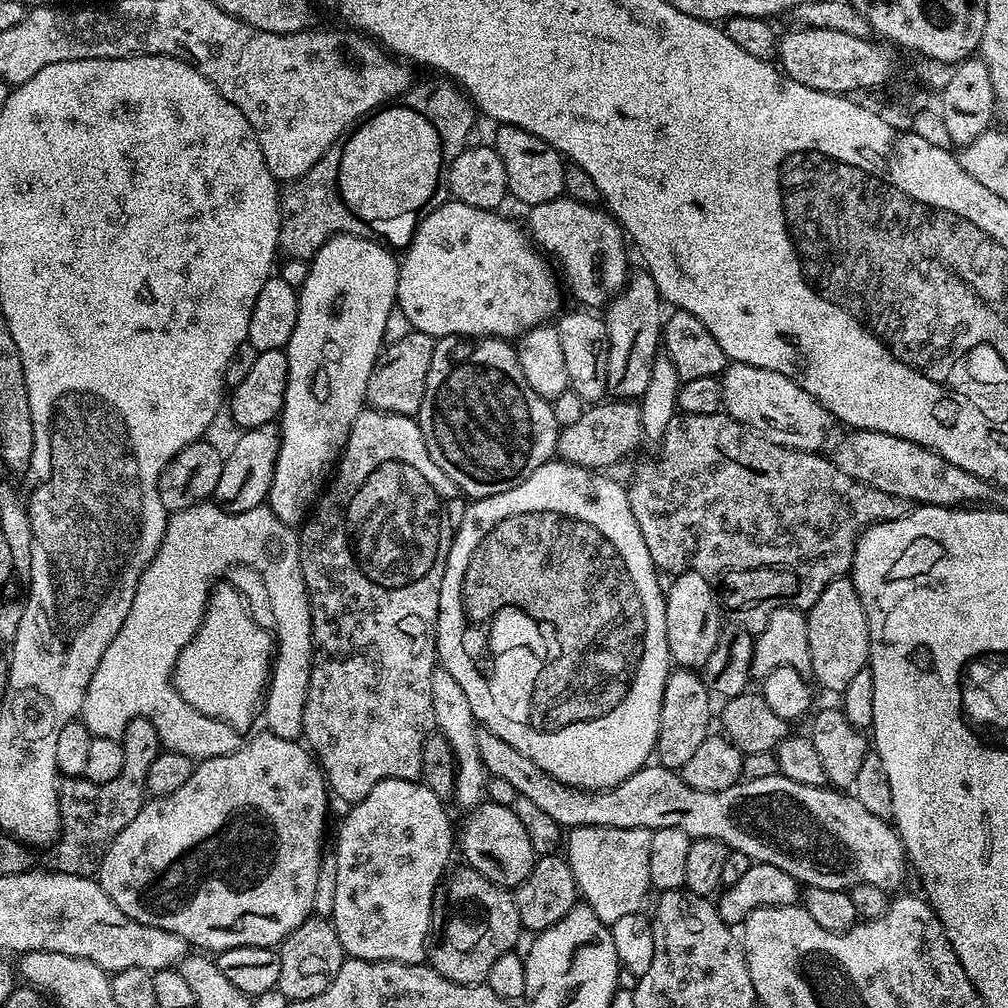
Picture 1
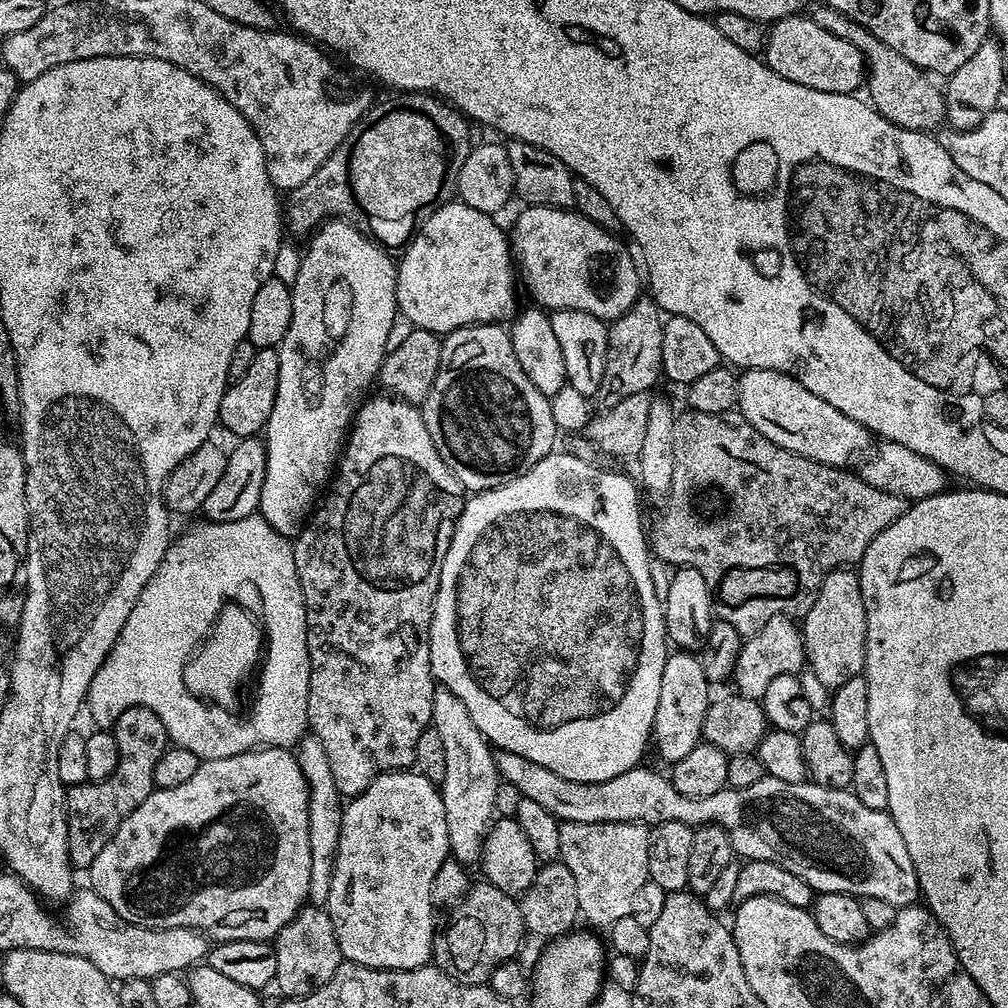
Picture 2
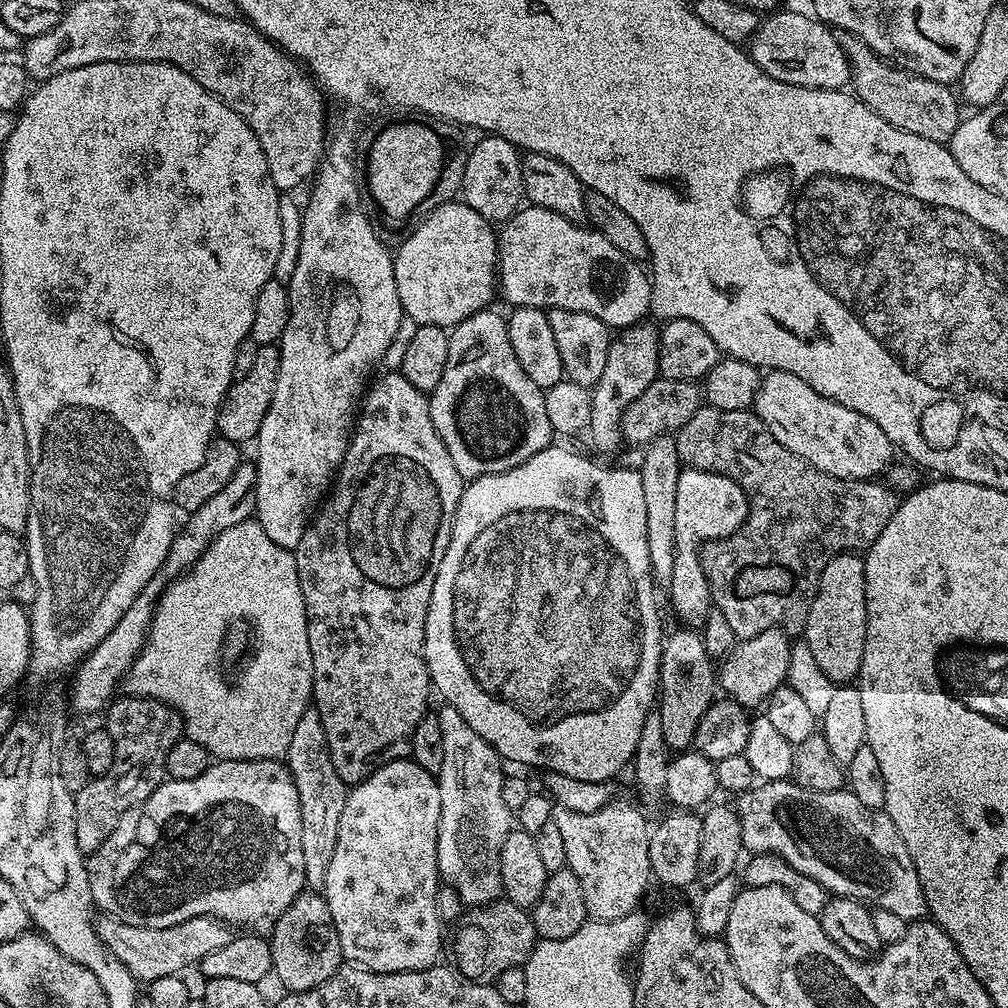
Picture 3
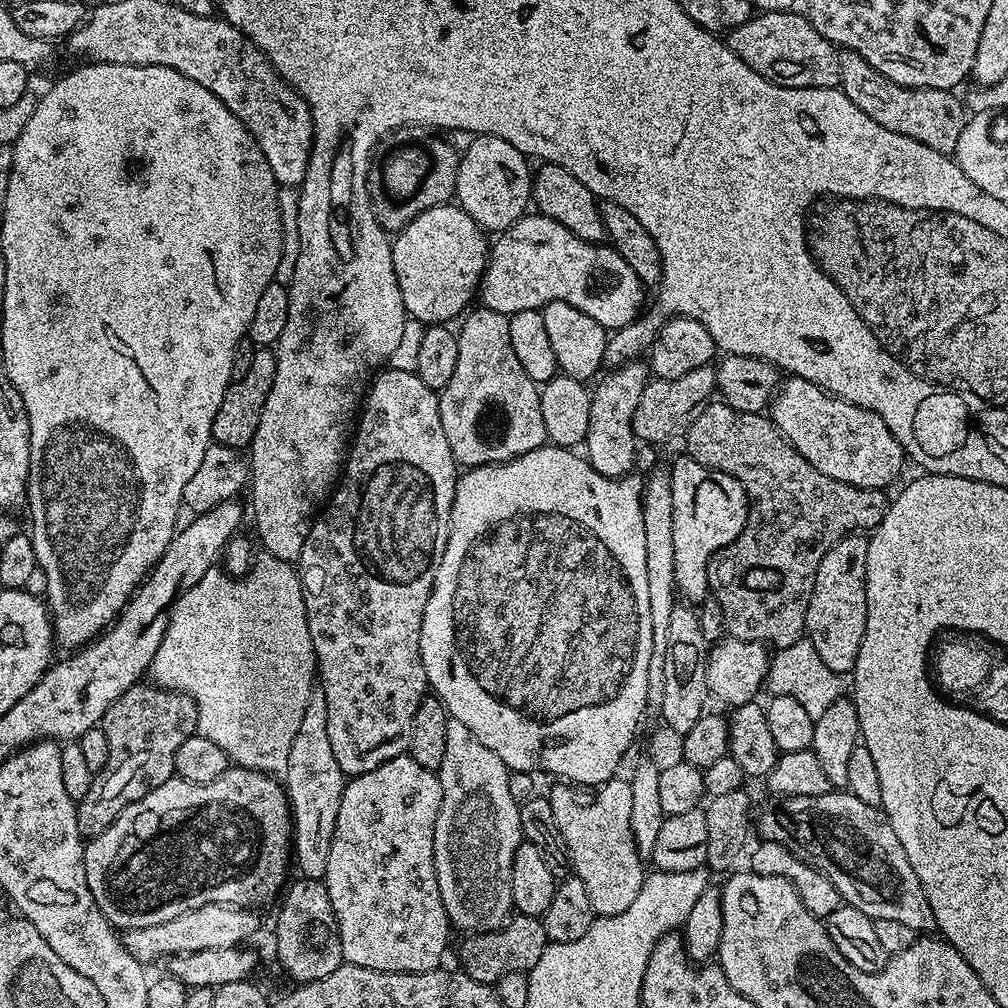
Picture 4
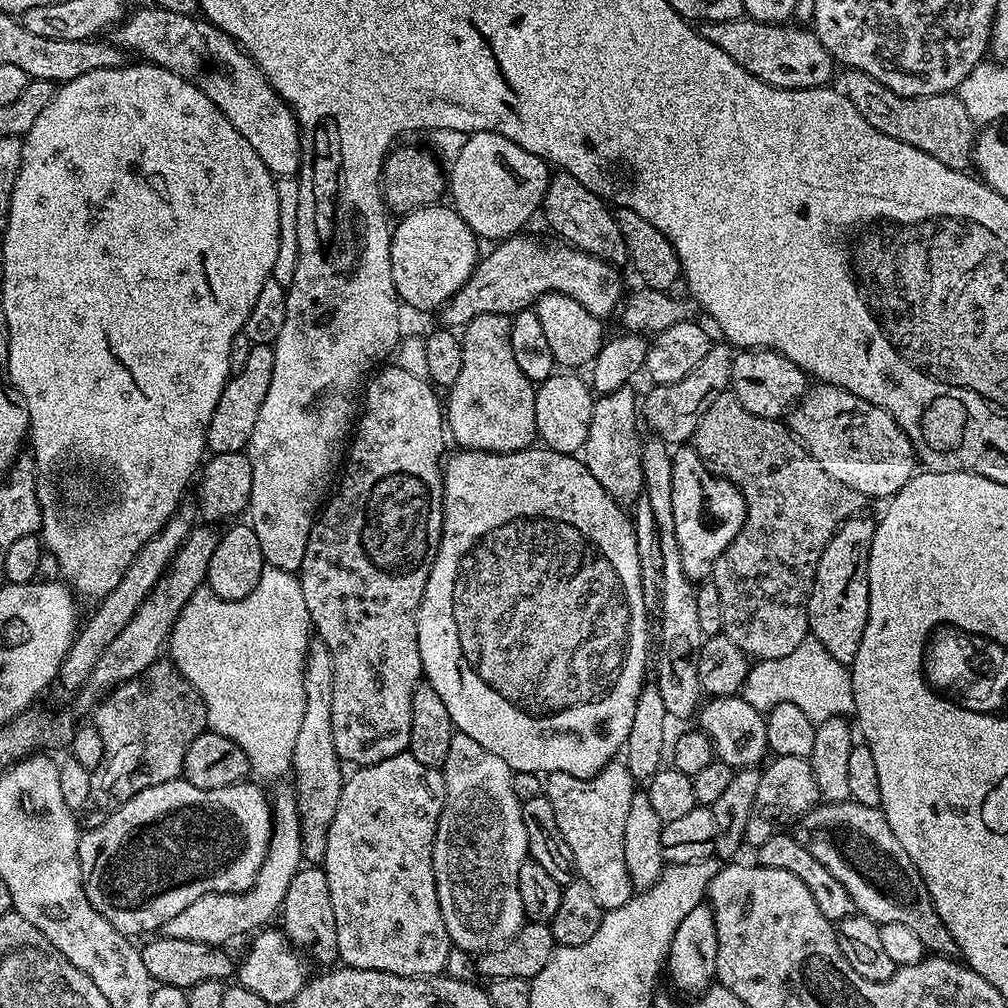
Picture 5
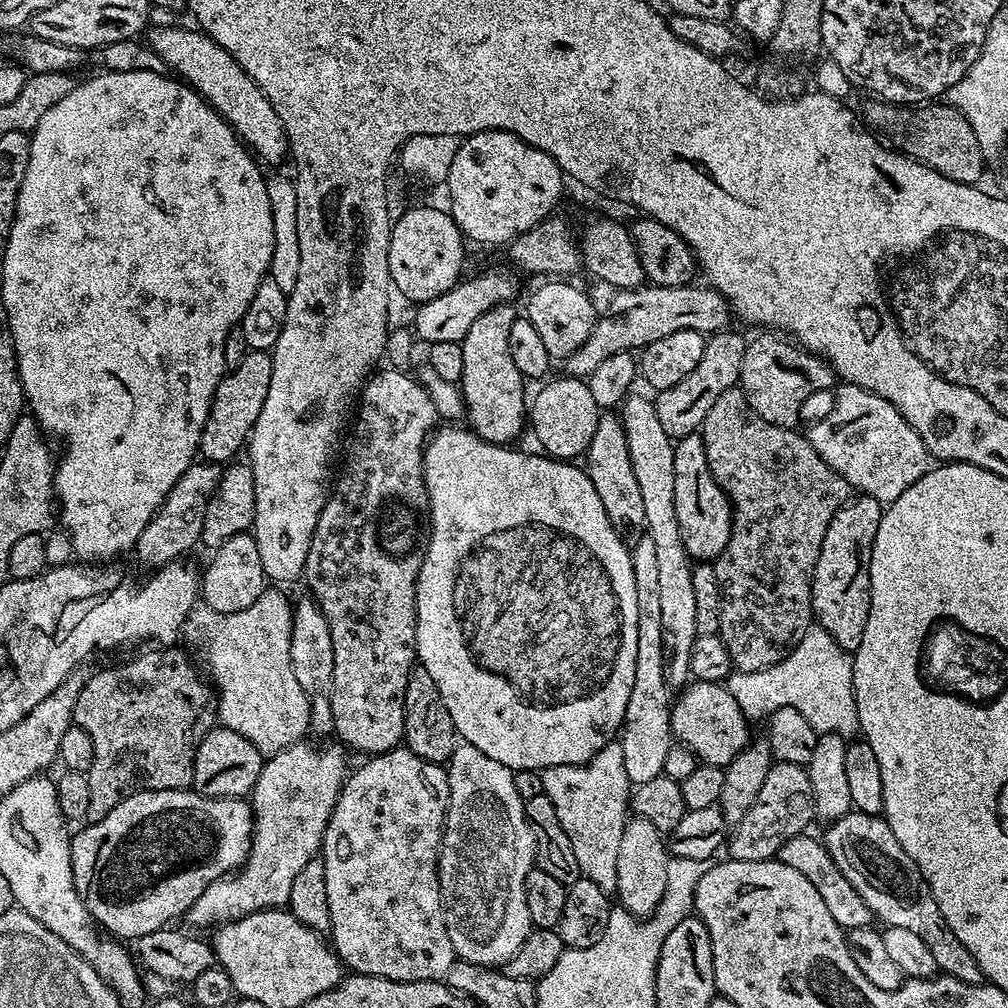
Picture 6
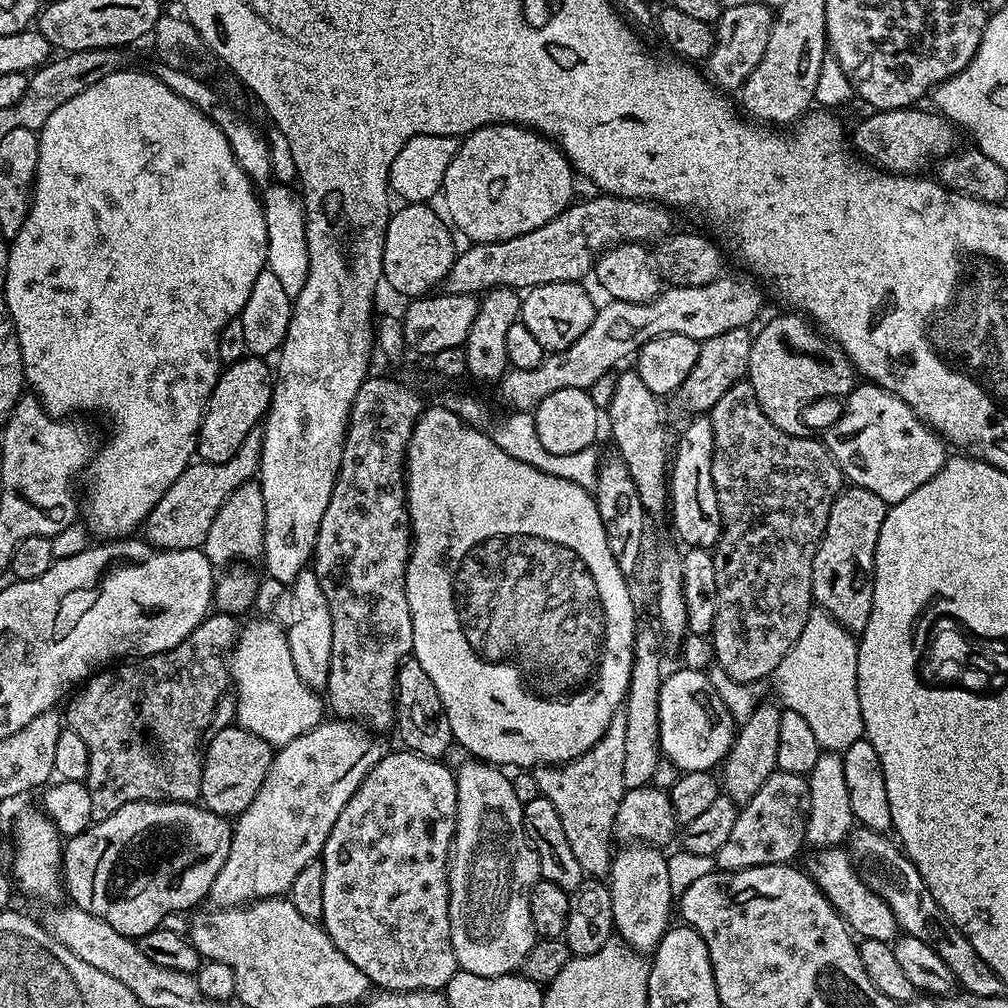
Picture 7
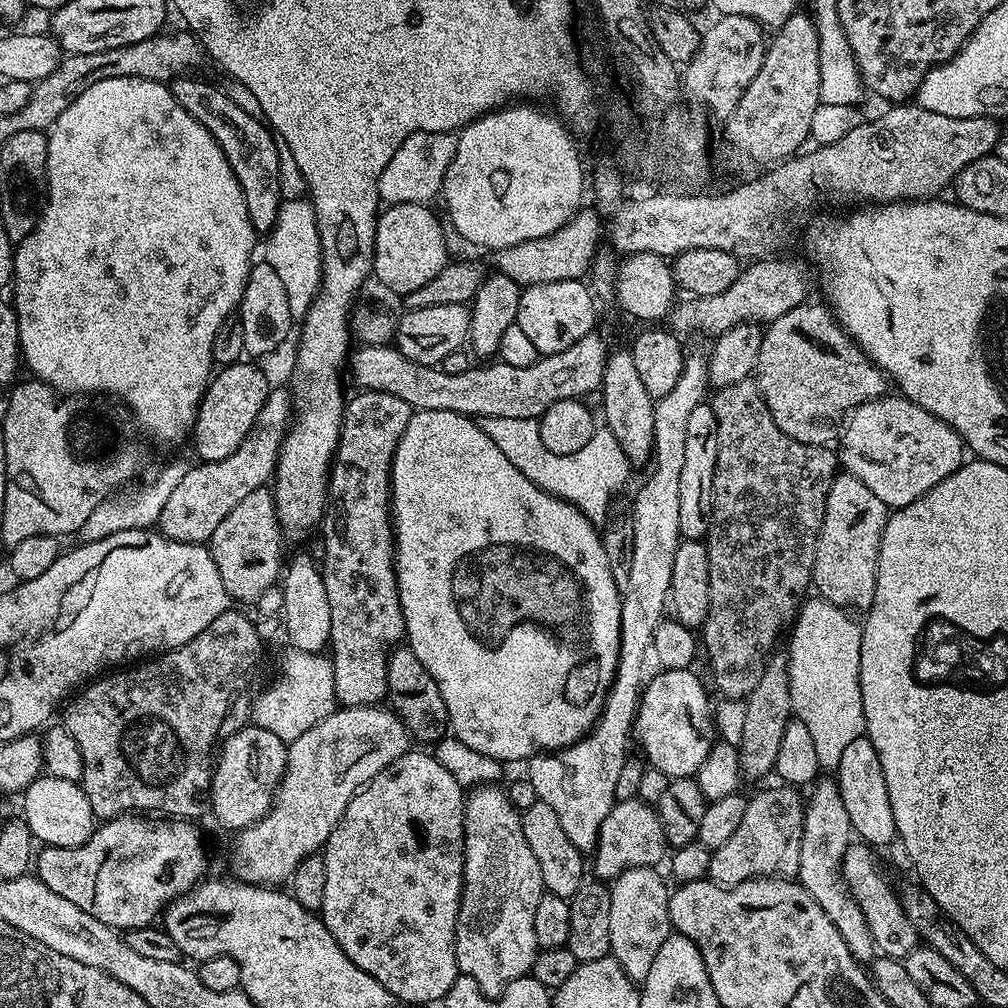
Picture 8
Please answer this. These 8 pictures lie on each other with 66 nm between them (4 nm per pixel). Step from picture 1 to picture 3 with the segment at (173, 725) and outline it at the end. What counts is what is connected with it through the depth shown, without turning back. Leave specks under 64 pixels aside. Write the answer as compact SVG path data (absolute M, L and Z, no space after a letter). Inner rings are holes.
M255 519L238 522L216 536L195 564L169 584L156 603L148 639L122 681L127 695L149 696L175 708L182 717L183 735L198 742L213 759L236 761L283 759L299 719L311 705L312 686L306 602L302 598L295 553L267 537ZM240 612L252 612L248 626L255 631L254 646L235 684L230 684L220 677L220 647L228 629L236 624L232 616L240 616Z

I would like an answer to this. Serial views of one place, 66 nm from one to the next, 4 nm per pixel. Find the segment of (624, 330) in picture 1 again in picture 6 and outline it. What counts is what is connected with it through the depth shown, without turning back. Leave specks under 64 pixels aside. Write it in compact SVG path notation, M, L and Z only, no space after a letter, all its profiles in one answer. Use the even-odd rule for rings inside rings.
M608 410L601 415L594 436L590 439L586 460L588 477L590 482L594 482L594 490L598 490L598 498L602 498L606 518L610 518L614 530L620 533L625 541L639 540L646 532L646 513L642 507L642 493L638 481L634 478L634 466L630 462L630 446L626 446L626 430L615 411Z

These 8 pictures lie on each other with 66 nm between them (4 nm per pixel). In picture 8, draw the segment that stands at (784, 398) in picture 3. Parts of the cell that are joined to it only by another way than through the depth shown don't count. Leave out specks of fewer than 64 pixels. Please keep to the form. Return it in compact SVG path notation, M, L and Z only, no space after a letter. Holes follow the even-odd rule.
M899 394L856 405L846 423L838 447L843 471L866 482L890 510L910 506L966 460L964 439L950 425Z

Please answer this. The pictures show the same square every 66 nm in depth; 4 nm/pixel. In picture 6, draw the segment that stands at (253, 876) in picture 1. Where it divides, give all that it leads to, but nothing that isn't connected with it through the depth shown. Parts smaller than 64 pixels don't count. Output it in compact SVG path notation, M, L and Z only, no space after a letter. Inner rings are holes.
M186 788L134 792L118 802L106 818L84 826L77 836L75 833L71 837L74 886L84 897L93 921L105 933L128 942L169 927L179 916L181 919L206 886L235 873L252 849L252 806L247 799L235 796L210 798Z

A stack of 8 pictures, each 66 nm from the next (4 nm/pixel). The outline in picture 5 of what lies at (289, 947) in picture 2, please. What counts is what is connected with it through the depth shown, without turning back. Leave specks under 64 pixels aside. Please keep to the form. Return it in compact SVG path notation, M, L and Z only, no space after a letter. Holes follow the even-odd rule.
M301 866L290 878L290 890L282 909L282 931L288 941L309 961L317 960L324 966L332 966L340 960L338 950L338 926L334 922L334 902L330 902L330 882L320 866Z

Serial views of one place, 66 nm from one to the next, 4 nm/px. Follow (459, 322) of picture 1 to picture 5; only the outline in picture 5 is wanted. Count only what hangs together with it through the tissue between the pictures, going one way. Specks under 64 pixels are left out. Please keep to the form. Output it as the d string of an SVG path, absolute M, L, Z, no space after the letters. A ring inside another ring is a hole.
M428 204L425 208L416 208L401 218L400 225L392 228L390 270L394 278L396 295L407 307L409 304L420 312L435 313L443 308L447 300L458 294L458 290L462 290L462 286L468 281L478 263L477 236L472 233L470 226L466 226L466 222L456 213L455 208L444 204Z

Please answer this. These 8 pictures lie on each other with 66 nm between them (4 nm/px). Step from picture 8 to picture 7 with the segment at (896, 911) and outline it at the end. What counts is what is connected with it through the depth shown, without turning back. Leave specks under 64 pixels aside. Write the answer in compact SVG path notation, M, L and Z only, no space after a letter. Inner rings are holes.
M837 846L812 854L806 865L806 871L820 888L820 892L832 904L832 909L844 919L845 924L857 937L865 940L877 940L892 944L898 936L898 925L890 906L866 886L866 882L857 872L855 863L843 847Z

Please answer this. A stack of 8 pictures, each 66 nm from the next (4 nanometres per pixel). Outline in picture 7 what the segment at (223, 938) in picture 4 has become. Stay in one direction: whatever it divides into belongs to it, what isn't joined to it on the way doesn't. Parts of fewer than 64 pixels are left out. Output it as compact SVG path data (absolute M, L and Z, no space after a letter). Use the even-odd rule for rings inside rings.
M328 718L306 734L279 745L254 802L235 821L230 854L212 883L211 903L235 908L288 893L302 866L321 859L338 814L366 774L386 755L380 740L363 724Z

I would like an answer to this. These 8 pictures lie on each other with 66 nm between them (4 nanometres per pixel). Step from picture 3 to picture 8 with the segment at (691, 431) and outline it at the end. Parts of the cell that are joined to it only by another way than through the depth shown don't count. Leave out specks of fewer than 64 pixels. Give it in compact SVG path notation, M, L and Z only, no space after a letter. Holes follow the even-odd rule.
M749 378L719 389L711 397L714 418L718 418L718 462L714 466L714 482L712 483L712 525L706 537L710 554L710 610L702 629L702 648L708 651L708 668L716 679L716 688L721 697L729 700L744 700L758 686L758 678L762 678L768 657L777 647L776 639L795 621L805 599L804 591L812 584L812 567L816 543L822 530L822 518L826 514L826 498L830 494L832 480L838 475L838 456L831 447L819 444L803 444L778 430L770 410L760 393L760 385Z

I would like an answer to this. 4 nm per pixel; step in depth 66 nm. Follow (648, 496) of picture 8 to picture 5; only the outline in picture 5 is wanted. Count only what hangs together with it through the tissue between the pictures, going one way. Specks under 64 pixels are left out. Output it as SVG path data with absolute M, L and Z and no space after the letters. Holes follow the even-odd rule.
M617 758L604 767L597 776L590 778L574 778L574 774L549 772L542 784L543 795L550 798L550 806L554 806L554 818L558 822L558 830L562 830L562 838L566 838L566 846L570 846L572 861L576 863L575 875L594 890L594 898L598 898L601 908L617 908L631 900L634 887L627 872L625 847L626 816L629 813L634 791L634 779L623 759Z

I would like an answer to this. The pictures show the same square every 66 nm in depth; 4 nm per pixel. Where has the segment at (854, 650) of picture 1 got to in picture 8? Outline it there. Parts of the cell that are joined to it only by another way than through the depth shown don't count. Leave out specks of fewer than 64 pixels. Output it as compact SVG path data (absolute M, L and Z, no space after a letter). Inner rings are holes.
M841 471L833 478L830 494L826 498L826 514L822 518L822 530L816 543L812 567L812 584L820 591L817 592L819 599L829 600L834 606L845 610L867 610L872 605L880 543L889 515L890 509L884 505L882 498L878 498L878 494L874 494L874 490L870 490L870 486L866 486L866 482L854 478L845 471Z

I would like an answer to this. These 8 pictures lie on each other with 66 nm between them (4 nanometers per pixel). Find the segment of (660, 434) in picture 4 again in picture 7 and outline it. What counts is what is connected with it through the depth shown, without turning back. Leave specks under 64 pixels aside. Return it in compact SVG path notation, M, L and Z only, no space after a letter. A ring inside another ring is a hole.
M739 328L703 341L694 370L690 372L678 391L673 393L672 402L675 408L686 413L686 416L709 413L731 386L741 383L747 377L752 337L748 328Z

